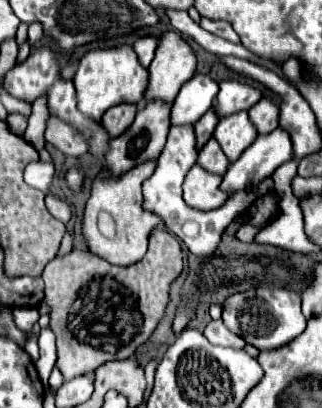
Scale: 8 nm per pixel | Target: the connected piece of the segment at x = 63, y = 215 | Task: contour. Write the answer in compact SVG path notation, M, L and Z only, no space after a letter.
M47 195L47 197L45 197L45 205L47 205L49 213L51 213L55 219L59 219L59 221L63 221L63 223L67 223L67 221L71 219L71 207L69 207L67 203L59 201L57 197Z

